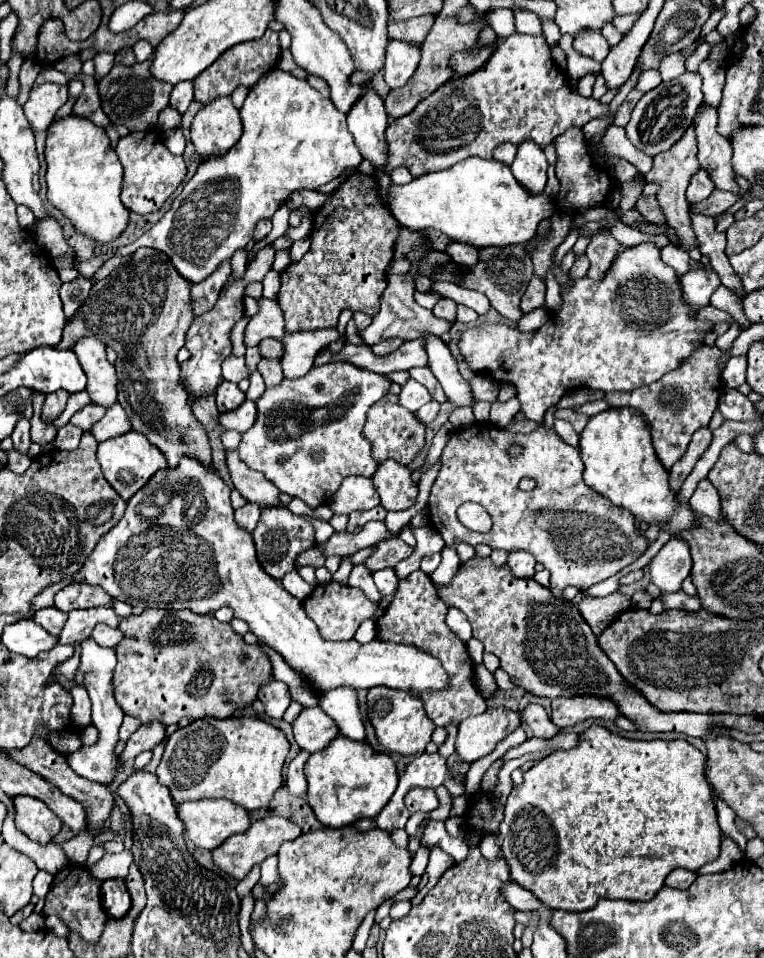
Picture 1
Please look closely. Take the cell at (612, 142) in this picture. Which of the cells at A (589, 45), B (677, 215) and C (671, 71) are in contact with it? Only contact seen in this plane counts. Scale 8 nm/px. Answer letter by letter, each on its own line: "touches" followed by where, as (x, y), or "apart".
A: apart
B: touches (650, 168)
C: apart

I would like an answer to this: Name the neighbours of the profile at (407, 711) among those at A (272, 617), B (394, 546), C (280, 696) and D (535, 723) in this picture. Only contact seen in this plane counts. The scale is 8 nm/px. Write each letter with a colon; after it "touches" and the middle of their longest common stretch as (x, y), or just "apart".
A: touches (393, 688)
B: apart
C: apart
D: apart

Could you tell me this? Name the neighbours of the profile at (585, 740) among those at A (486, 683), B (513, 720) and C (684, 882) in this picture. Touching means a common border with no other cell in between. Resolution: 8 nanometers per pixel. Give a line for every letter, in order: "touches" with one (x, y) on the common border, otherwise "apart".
A: apart
B: apart
C: touches (676, 868)

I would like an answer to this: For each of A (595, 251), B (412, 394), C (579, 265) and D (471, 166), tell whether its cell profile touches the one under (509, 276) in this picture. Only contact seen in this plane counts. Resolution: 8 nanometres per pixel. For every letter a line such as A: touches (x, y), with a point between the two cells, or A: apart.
A: apart
B: apart
C: apart
D: touches (500, 246)

